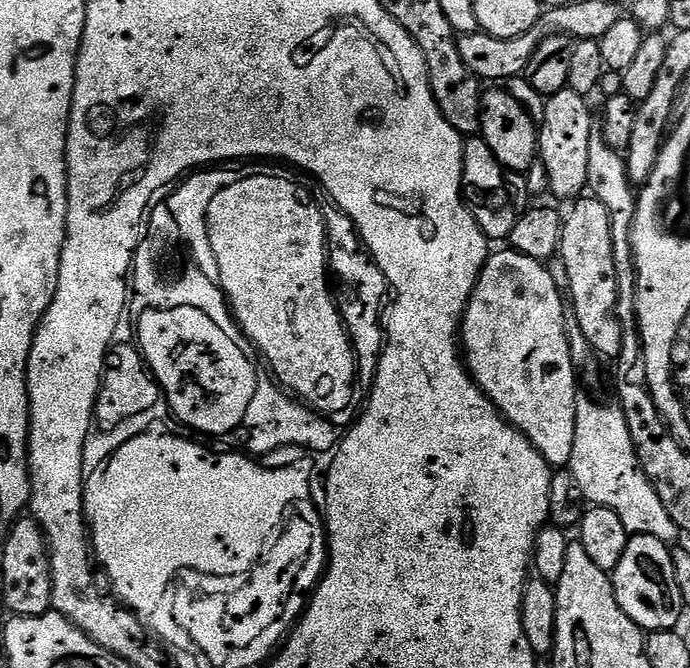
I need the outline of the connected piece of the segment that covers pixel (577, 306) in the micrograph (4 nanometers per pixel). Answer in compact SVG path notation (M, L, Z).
M577 199L571 205L572 213L563 217L558 255L566 262L570 284L568 296L586 342L597 357L616 358L622 350L622 326L616 313L618 278L614 274L614 242L610 214L606 214L606 206L602 206L600 200L584 199Z

